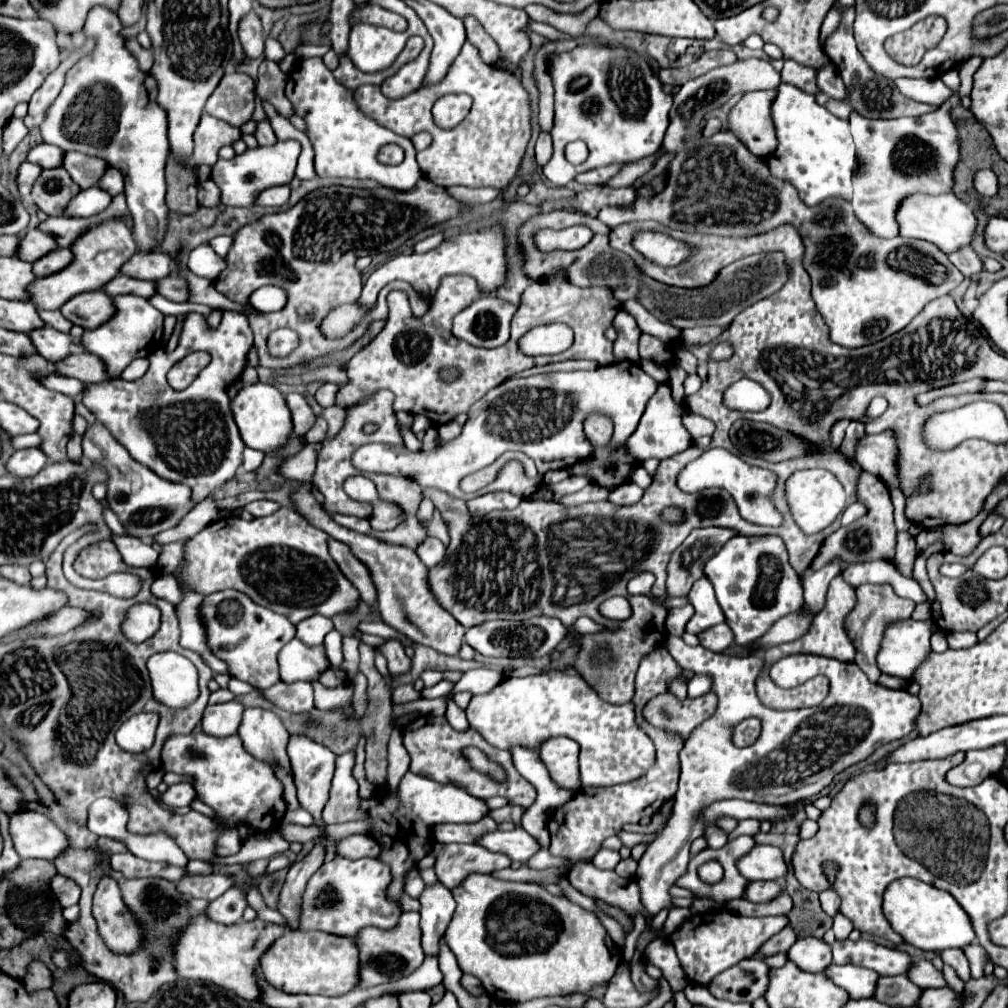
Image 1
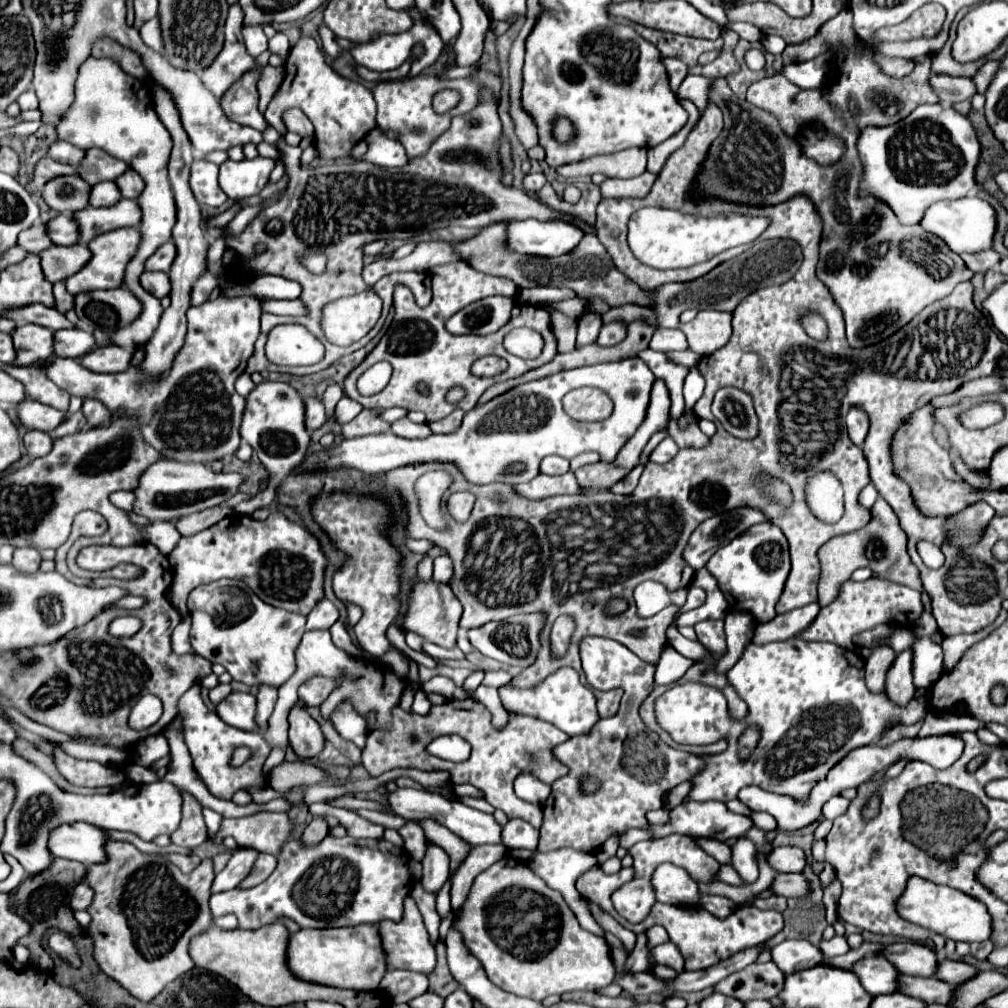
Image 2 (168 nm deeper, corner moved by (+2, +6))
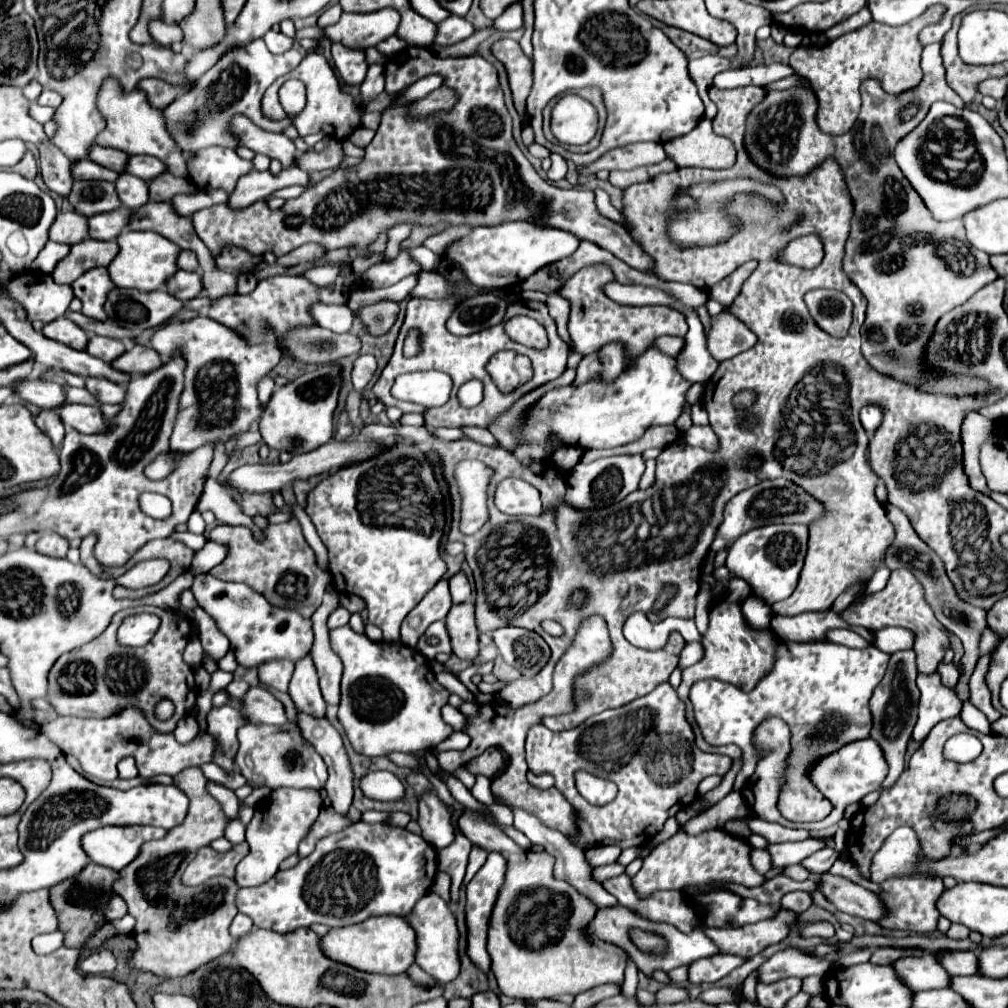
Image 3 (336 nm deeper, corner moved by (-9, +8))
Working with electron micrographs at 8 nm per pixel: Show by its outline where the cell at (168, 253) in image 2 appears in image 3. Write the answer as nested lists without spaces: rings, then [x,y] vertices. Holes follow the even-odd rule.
[[[182,251],[178,257],[178,267],[184,271],[198,271],[198,259],[194,251]]]

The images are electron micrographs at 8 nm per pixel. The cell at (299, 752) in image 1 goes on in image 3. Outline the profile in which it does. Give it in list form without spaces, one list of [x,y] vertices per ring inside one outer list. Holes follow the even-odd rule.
[[[306,655],[306,659],[300,659],[300,663],[296,663],[288,693],[300,711],[320,715],[320,717],[326,713],[326,703],[322,699],[316,667],[310,655]]]

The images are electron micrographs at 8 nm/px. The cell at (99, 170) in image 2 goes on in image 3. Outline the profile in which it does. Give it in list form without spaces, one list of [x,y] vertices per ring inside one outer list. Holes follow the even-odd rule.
[[[134,155],[134,157],[130,157],[128,167],[126,167],[126,173],[132,173],[144,181],[154,179],[156,175],[162,175],[166,171],[168,169],[164,167],[164,163],[160,163],[160,159],[150,157],[150,155]],[[150,175],[154,175],[154,177],[150,177]]]

